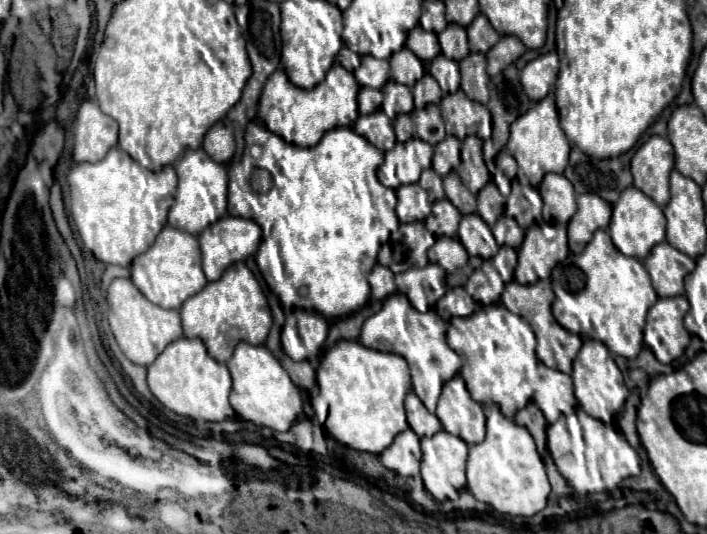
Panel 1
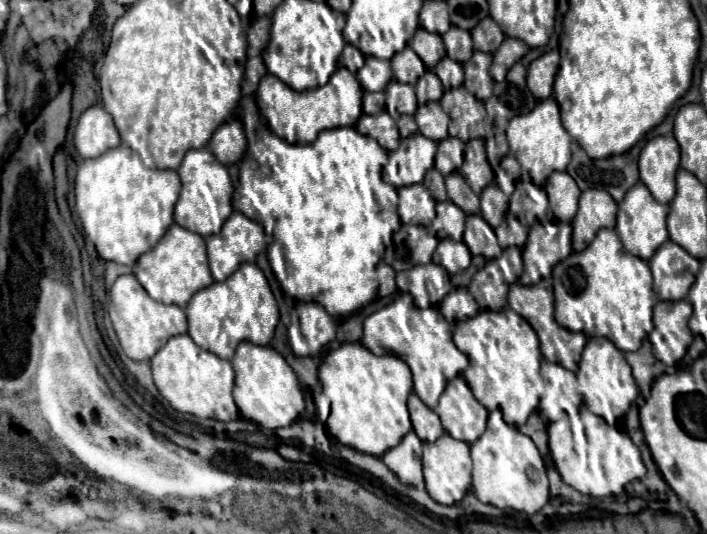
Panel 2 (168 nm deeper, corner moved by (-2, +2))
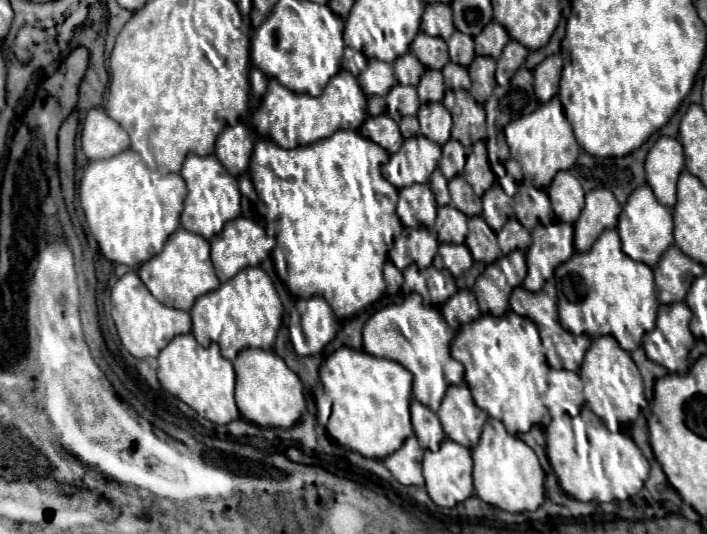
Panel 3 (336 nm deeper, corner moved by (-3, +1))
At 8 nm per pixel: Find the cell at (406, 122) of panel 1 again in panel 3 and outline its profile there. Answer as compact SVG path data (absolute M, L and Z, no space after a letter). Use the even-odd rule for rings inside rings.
M403 117L401 123L399 123L399 127L401 127L401 135L403 135L405 139L409 139L409 137L413 137L413 135L419 133L417 117Z

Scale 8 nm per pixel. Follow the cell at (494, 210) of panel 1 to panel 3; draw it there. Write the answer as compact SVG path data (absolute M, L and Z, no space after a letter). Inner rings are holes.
M497 183L485 191L481 215L489 223L489 227L493 227L493 231L499 231L505 225L505 221L513 215L511 199L503 193L503 189Z

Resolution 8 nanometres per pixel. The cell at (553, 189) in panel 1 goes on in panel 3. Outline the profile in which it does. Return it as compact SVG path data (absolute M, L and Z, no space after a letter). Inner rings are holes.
M559 171L547 187L547 195L555 216L561 222L575 223L583 207L583 187L569 171Z

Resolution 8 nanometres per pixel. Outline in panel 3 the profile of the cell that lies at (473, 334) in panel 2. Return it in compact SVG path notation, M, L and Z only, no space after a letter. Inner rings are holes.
M509 311L509 313L505 313L505 317L493 317L493 315L483 315L483 317L479 317L479 319L475 319L473 323L467 323L465 327L461 327L461 329L459 329L459 333L455 335L455 339L453 339L453 343L451 343L451 355L453 355L453 357L455 357L457 361L461 361L461 363L463 363L463 367L465 367L465 381L467 381L467 385L469 385L469 389L471 389L471 395L473 395L473 401L475 401L475 403L477 403L477 405L479 405L479 407L481 407L481 409L485 411L485 413L489 413L491 417L495 417L495 419L501 419L501 421L505 423L505 427L507 427L507 431L509 431L509 433L513 433L513 435L515 435L515 433L525 433L525 431L529 431L529 429L531 429L533 425L543 425L543 421L545 421L545 417L547 417L547 407L545 407L545 403L543 403L543 401L545 401L545 391L547 391L547 373L549 373L549 365L545 367L545 357L543 357L543 349L541 349L541 347L543 347L543 345L541 345L541 341L539 341L539 331L537 331L537 325L535 325L535 323L533 323L531 319L527 319L527 327L525 327L525 323L521 323L521 317L519 317L517 313L513 313L513 311ZM521 349L523 349L523 351L525 351L525 349L529 349L529 357L527 357L527 359L523 357L523 351L521 351ZM531 349L533 349L533 357L531 357ZM541 359L543 359L543 361L541 361ZM541 363L543 363L543 367L545 367L545 369L543 369L543 367L539 367ZM533 367L539 367L539 371L535 371L535 373L533 373L533 379L535 379L535 383L537 383L537 389L533 387L533 383L527 383L527 379L525 379L525 375L527 375L527 371L533 371Z

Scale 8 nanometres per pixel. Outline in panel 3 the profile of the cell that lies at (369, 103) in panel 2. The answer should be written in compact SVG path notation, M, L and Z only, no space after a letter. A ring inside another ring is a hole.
M371 95L367 101L369 101L369 107L367 107L369 115L381 115L381 113L385 113L385 97Z

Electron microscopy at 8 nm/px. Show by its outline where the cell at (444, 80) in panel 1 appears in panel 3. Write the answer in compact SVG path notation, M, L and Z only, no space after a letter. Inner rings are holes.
M447 63L447 65L441 69L441 73L443 73L443 77L445 77L445 85L447 85L449 89L469 89L469 87L471 87L467 69L461 67L461 65Z

